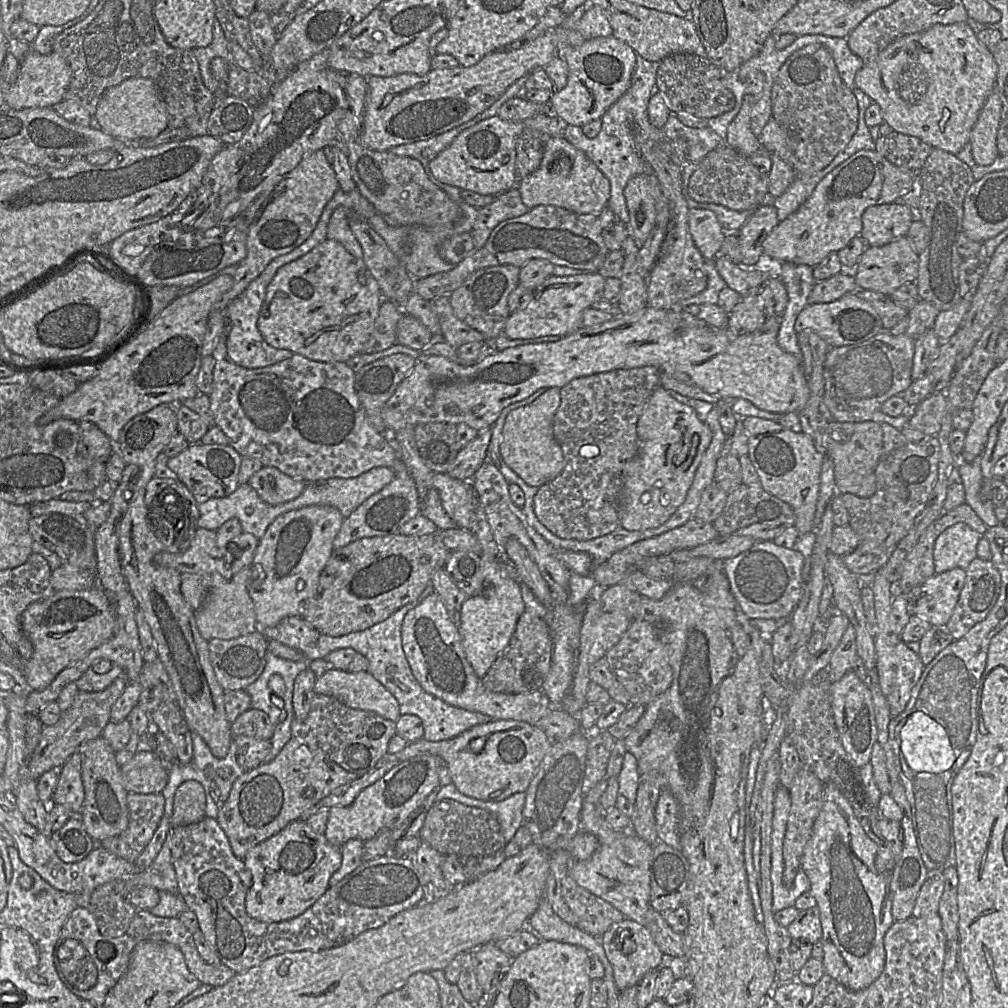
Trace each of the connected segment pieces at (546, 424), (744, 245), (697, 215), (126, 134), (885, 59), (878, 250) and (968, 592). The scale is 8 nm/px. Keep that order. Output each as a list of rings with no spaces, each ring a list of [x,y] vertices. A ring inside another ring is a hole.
[[[548,388],[530,404],[512,410],[504,423],[500,454],[529,486],[540,487],[556,478],[565,466],[561,446],[553,434],[553,418],[560,405],[560,388]]]
[[[773,204],[758,207],[738,233],[742,255],[739,267],[756,267],[763,255],[763,242],[778,225],[777,209]]]
[[[690,208],[688,223],[693,242],[703,258],[706,261],[715,259],[727,234],[715,213],[706,209]]]
[[[132,77],[106,89],[100,97],[95,113],[101,130],[129,143],[141,143],[157,137],[168,126],[166,104],[155,83],[143,77]]]
[[[962,22],[950,25],[935,24],[925,31],[906,35],[898,39],[881,51],[874,59],[869,62],[865,62],[863,67],[856,74],[855,86],[868,95],[874,103],[879,105],[884,122],[887,123],[893,131],[917,137],[933,148],[938,148],[956,155],[967,143],[970,142],[970,135],[977,122],[979,113],[981,112],[988,97],[995,89],[996,78],[997,64],[992,53],[979,41],[977,33],[966,22]],[[944,109],[948,109],[950,111],[950,118],[946,120],[944,128],[941,131],[940,121],[943,117]]]
[[[904,236],[884,246],[867,246],[853,270],[853,276],[858,289],[890,296],[903,284],[916,281],[918,264],[919,254]]]
[[[977,557],[965,571],[964,586],[946,624],[954,640],[963,637],[986,618],[998,599],[1001,587],[1001,576],[991,561]]]

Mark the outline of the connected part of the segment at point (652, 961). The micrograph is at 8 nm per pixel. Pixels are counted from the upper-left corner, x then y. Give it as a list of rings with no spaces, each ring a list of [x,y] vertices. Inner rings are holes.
[[[624,918],[620,922],[613,923],[609,929],[599,937],[599,940],[612,965],[615,983],[619,991],[631,986],[638,986],[646,973],[658,970],[661,967],[663,953],[654,941],[650,931],[644,925],[632,919]],[[623,930],[629,930],[630,936],[621,938]]]

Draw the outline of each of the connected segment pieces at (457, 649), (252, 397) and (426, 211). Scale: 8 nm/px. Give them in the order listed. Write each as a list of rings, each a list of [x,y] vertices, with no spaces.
[[[434,591],[405,615],[401,628],[402,646],[412,673],[429,694],[452,706],[478,712],[492,720],[516,720],[535,724],[551,709],[543,691],[522,694],[486,690],[466,659],[459,626],[449,617],[440,595]]]
[[[226,309],[226,327],[225,330],[223,331],[223,333],[220,335],[218,343],[214,349],[214,352],[212,354],[213,358],[215,359],[215,367],[214,367],[214,371],[213,371],[213,383],[212,383],[212,390],[209,394],[209,399],[210,399],[210,408],[211,411],[213,413],[214,416],[214,422],[215,425],[217,427],[219,427],[229,438],[230,440],[230,445],[242,456],[242,457],[250,457],[253,459],[256,459],[258,461],[260,461],[262,463],[262,465],[264,467],[275,467],[278,470],[280,470],[282,473],[298,479],[298,480],[302,480],[306,483],[315,483],[318,481],[324,481],[327,479],[331,479],[331,478],[354,478],[354,477],[358,477],[359,475],[371,470],[372,468],[376,468],[376,467],[387,467],[390,468],[394,473],[395,476],[400,476],[400,477],[409,477],[410,473],[406,467],[406,465],[403,463],[402,459],[401,459],[401,455],[399,454],[399,452],[397,452],[389,443],[388,443],[388,437],[385,436],[385,434],[382,434],[380,432],[378,432],[369,422],[369,419],[366,415],[365,409],[356,393],[356,389],[355,389],[355,372],[352,371],[349,366],[345,363],[345,362],[335,362],[335,363],[325,363],[325,362],[318,362],[318,361],[312,361],[302,355],[298,355],[298,354],[294,354],[292,357],[285,359],[281,362],[278,362],[276,364],[273,364],[271,366],[267,366],[267,367],[263,367],[263,368],[256,368],[256,369],[248,369],[248,368],[244,368],[241,367],[237,364],[235,364],[231,358],[228,355],[227,352],[227,345],[226,345],[226,341],[227,341],[227,309]]]
[[[345,74],[344,92],[347,109],[338,123],[338,133],[340,141],[347,148],[352,179],[359,193],[391,226],[433,228],[457,221],[460,218],[458,204],[430,181],[419,160],[397,156],[390,151],[371,150],[360,142],[368,94],[367,78],[359,74]]]

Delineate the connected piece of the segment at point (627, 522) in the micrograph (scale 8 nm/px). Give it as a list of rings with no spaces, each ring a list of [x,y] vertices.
[[[658,386],[638,419],[637,436],[638,453],[623,468],[623,487],[618,502],[620,527],[628,531],[657,528],[683,504],[713,434],[706,423],[698,418],[693,408],[677,401],[667,390]]]

